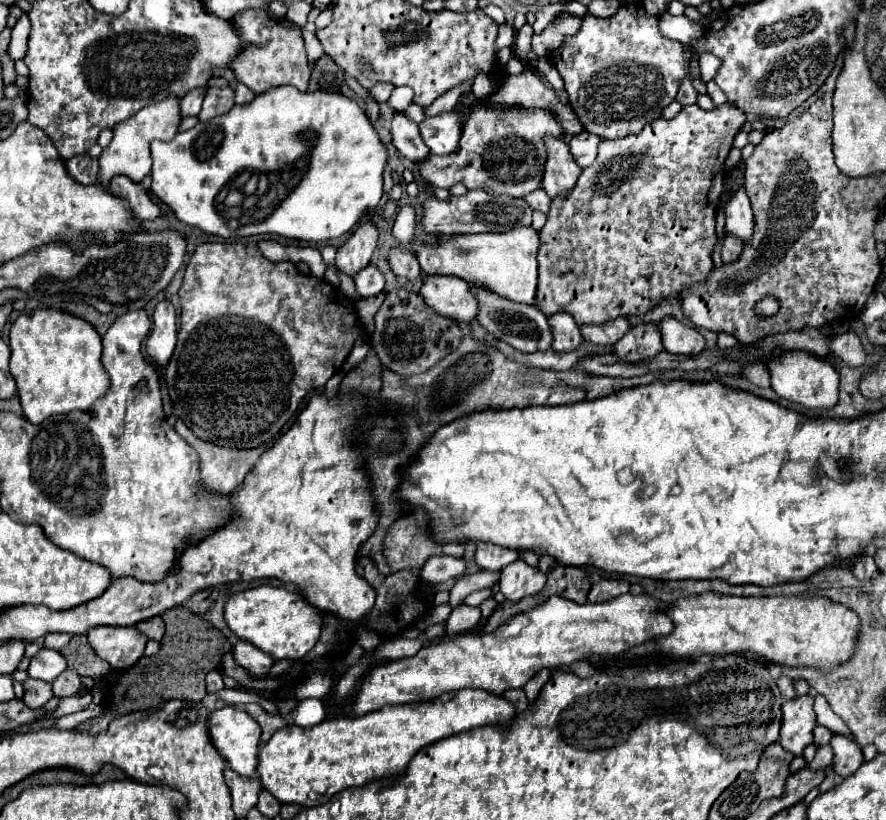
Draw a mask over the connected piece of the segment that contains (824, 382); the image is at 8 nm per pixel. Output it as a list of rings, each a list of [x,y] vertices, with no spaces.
[[[786,351],[780,357],[774,357],[772,363],[768,365],[772,371],[772,389],[792,401],[798,403],[806,409],[832,409],[838,401],[838,383],[840,383],[840,373],[824,359],[816,359],[812,353],[806,351]]]

